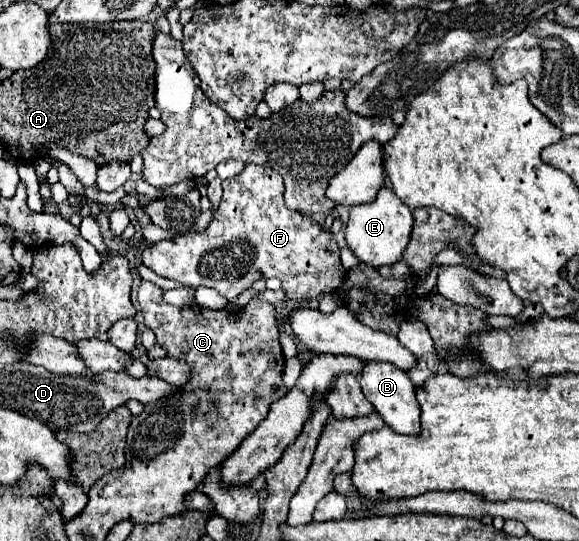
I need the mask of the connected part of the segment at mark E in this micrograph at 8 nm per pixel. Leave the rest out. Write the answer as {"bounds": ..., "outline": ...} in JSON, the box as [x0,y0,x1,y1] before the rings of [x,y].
{"bounds":[345,187,413,267],"outline":[[[381,187],[381,191],[377,193],[377,199],[371,205],[351,207],[349,223],[345,227],[345,239],[349,249],[359,257],[359,261],[371,267],[393,265],[401,259],[403,249],[409,243],[411,227],[413,227],[411,209],[405,207],[405,203],[401,203],[391,189]]]}

